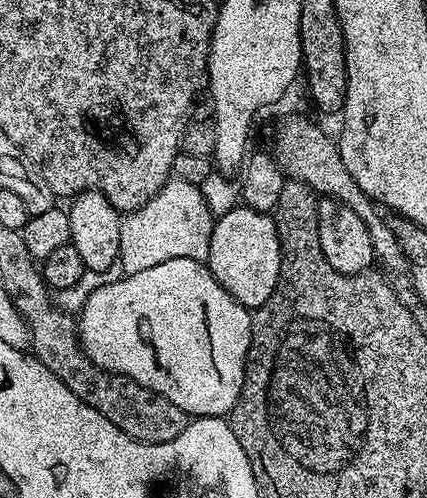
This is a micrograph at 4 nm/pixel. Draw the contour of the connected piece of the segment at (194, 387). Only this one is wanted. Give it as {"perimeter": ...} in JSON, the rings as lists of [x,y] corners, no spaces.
{"perimeter":[[[194,258],[169,259],[168,262],[159,263],[156,267],[150,267],[148,271],[139,271],[136,274],[122,275],[118,281],[108,283],[107,286],[100,287],[94,291],[77,318],[78,339],[82,342],[82,350],[92,359],[94,365],[99,365],[109,373],[119,373],[136,383],[140,383],[145,389],[156,391],[164,395],[176,407],[180,407],[185,413],[189,413],[191,418],[196,417],[226,417],[234,404],[238,402],[238,397],[242,394],[242,384],[246,374],[246,356],[250,353],[250,336],[252,335],[252,313],[246,309],[212,275],[210,266],[197,261]]]}

